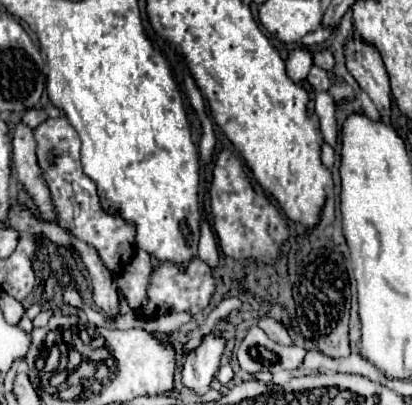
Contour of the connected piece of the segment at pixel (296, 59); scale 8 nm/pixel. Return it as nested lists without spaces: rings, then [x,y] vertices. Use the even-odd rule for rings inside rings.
[[[293,49],[287,59],[287,73],[295,83],[301,83],[313,65],[313,57],[307,49]]]

